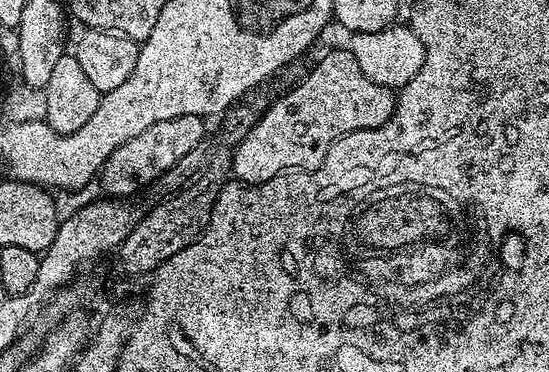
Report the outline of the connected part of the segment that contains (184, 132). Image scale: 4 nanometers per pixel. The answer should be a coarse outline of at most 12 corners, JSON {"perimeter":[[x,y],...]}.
{"perimeter":[[200,115],[155,121],[101,166],[109,197],[133,197],[206,142]]}

